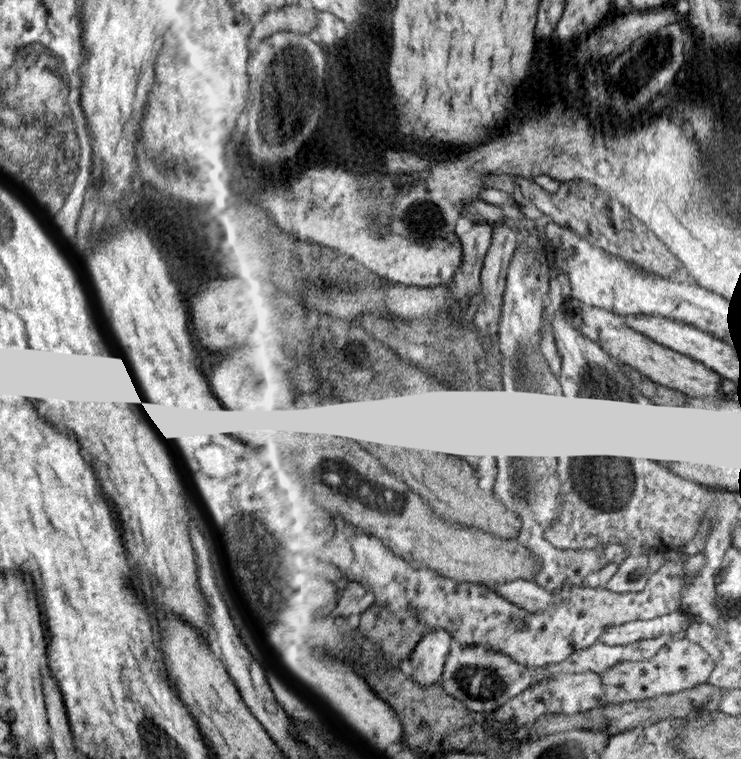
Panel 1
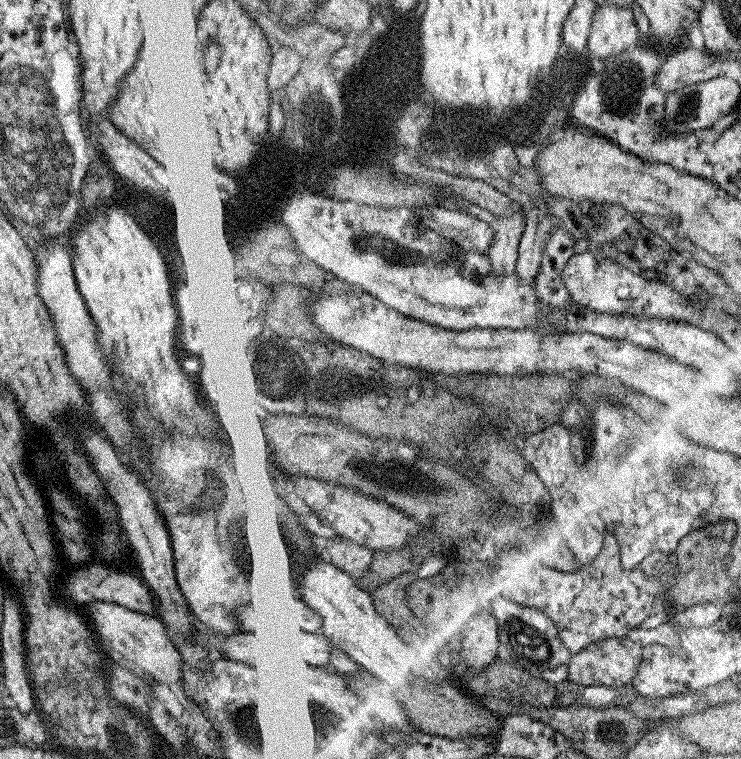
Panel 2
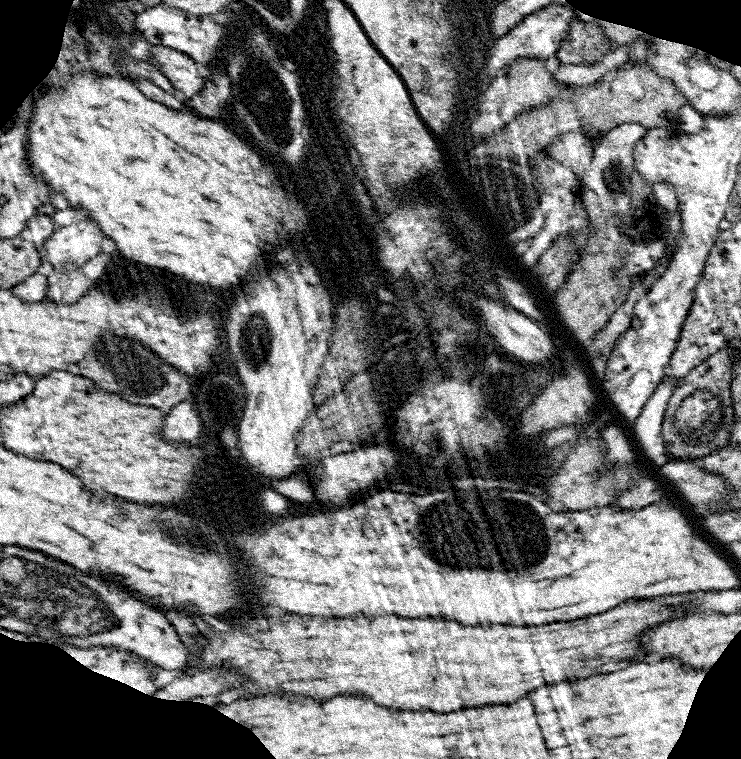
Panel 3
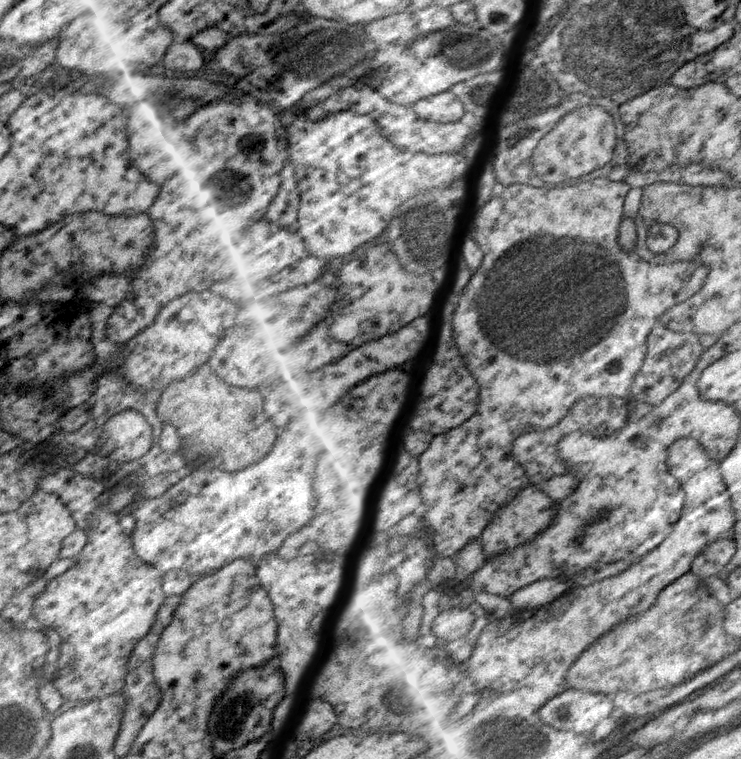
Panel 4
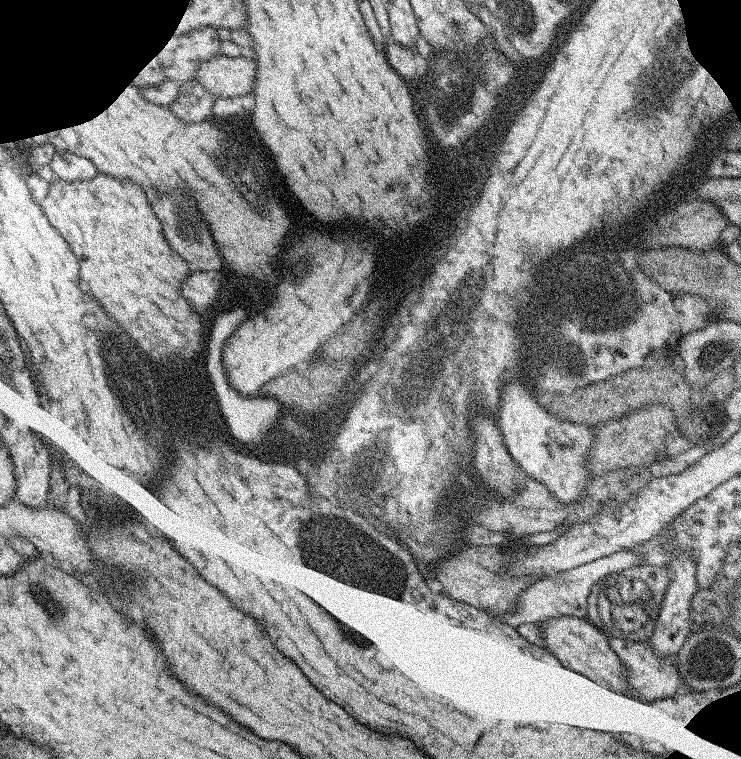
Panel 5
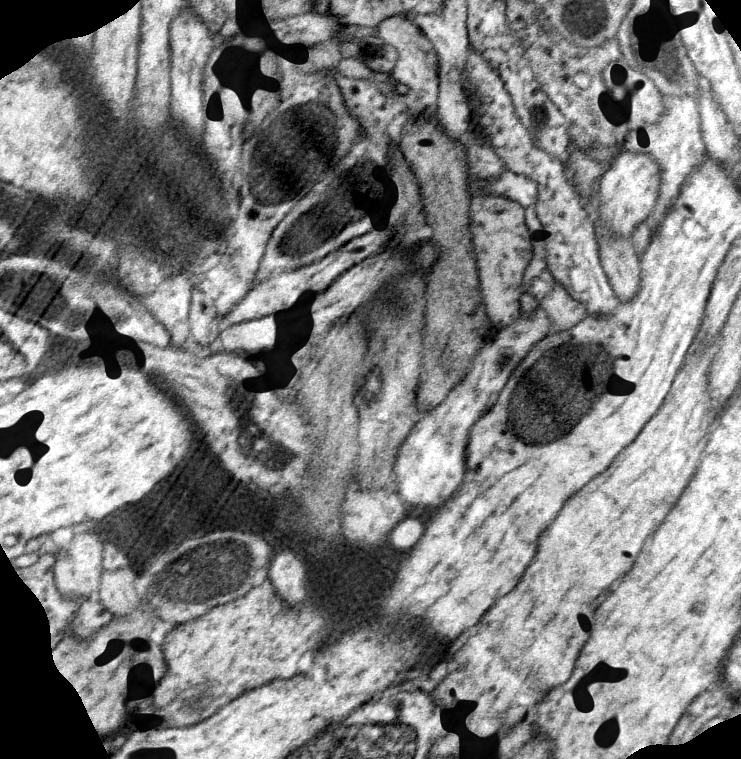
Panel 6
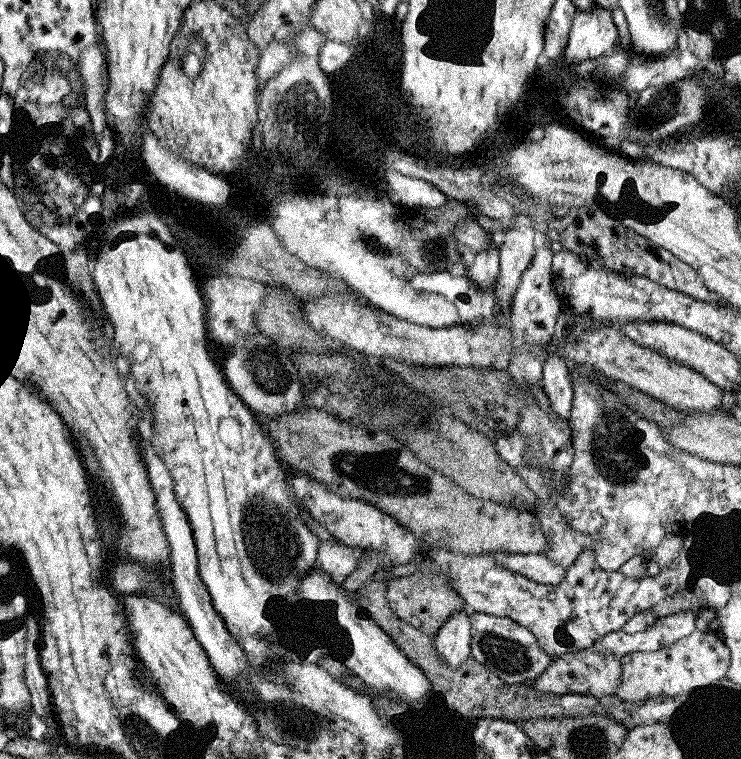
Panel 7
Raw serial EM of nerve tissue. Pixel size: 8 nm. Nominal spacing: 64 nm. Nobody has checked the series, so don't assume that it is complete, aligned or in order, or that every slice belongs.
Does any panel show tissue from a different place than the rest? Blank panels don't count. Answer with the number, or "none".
4

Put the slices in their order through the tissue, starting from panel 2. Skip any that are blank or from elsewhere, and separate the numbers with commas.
2, 7, 1, 6, 3, 5

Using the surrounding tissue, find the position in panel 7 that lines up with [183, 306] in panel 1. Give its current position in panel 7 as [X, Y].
[199, 301]

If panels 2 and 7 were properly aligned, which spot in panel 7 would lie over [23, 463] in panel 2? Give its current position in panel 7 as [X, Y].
[66, 452]

